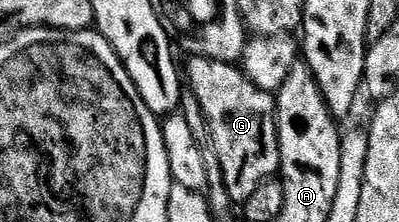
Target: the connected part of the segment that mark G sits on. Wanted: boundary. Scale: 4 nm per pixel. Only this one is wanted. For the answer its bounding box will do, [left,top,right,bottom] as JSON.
[184,57,282,205]

